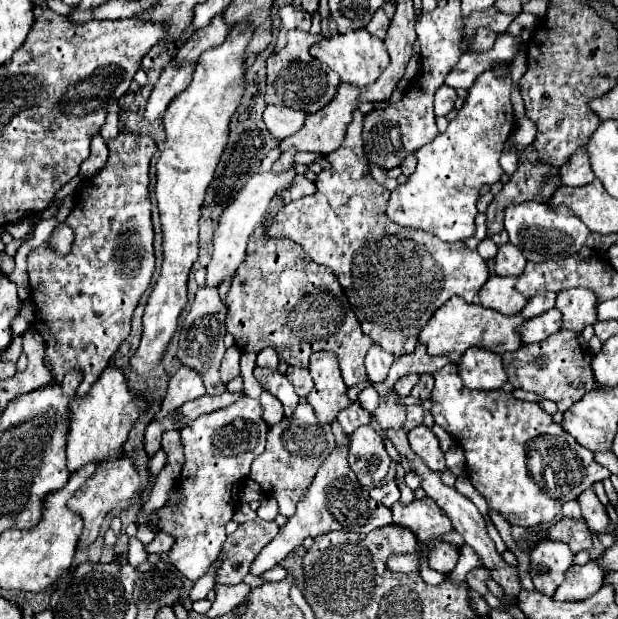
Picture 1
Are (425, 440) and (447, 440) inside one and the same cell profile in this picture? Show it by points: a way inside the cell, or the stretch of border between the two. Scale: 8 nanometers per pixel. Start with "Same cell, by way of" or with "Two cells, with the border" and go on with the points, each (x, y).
Two cells, with the border (432, 429), (436, 437), (438, 437), (441, 451), (445, 453)

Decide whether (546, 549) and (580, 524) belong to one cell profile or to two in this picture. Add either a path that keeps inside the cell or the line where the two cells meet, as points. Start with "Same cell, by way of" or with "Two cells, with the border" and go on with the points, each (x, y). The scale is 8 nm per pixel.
Two cells, with the border (545, 537), (567, 543), (569, 545), (569, 548), (572, 550), (572, 553), (574, 554)

